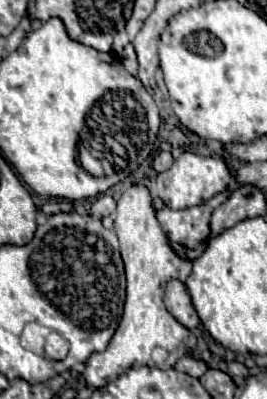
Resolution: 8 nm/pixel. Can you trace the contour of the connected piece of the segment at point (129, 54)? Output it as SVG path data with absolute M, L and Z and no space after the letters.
M129 43L125 49L123 49L121 63L123 63L123 67L125 67L125 69L127 69L131 75L135 75L135 77L137 77L137 67L139 67L139 63L137 63L135 49L133 49L133 45L131 45L131 43Z

